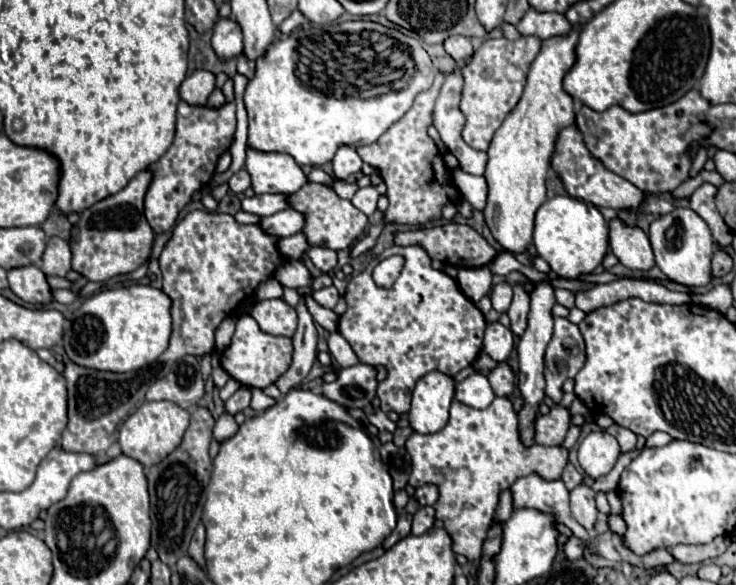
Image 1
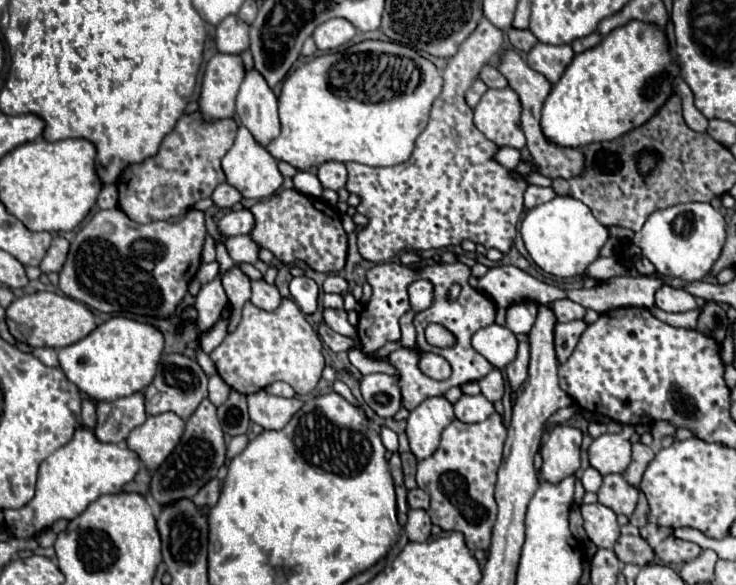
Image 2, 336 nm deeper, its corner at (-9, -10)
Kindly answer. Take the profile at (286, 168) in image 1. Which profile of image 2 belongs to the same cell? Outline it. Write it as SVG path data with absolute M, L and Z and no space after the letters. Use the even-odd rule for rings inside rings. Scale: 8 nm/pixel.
M239 126L235 144L221 160L221 166L227 176L227 182L235 186L243 194L243 198L253 198L253 200L269 198L283 186L283 174L277 168L277 160L269 152L265 152L265 148L253 138L253 134L245 126Z

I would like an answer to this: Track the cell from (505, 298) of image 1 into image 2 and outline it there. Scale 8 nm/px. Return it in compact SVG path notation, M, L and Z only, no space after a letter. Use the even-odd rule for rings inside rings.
M521 302L507 308L507 328L513 334L529 334L537 316L535 302Z

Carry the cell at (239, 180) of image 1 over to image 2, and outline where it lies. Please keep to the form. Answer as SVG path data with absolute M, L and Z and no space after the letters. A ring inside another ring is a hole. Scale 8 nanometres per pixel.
M223 182L223 184L219 184L219 186L215 188L215 192L213 192L211 198L213 198L215 206L219 206L219 208L231 208L231 206L235 206L237 202L241 202L241 192L239 192L235 186Z

